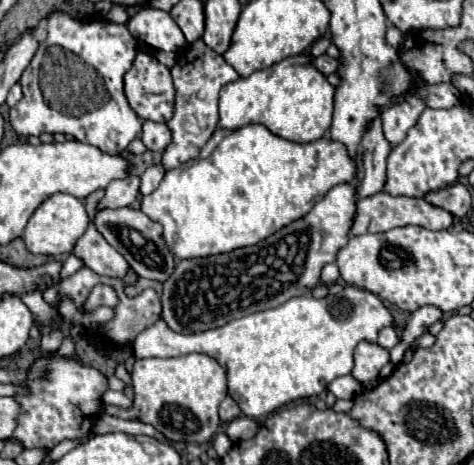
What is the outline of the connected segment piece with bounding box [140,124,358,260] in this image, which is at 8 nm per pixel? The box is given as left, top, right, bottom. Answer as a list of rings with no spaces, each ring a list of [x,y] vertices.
[[[248,124],[244,128],[238,128],[238,130],[224,130],[224,128],[218,128],[212,138],[206,142],[206,146],[202,148],[202,152],[198,154],[198,158],[190,160],[188,164],[182,164],[180,168],[174,168],[174,170],[168,170],[164,180],[160,182],[160,186],[148,194],[148,196],[142,196],[140,198],[140,210],[154,222],[158,222],[164,232],[164,242],[168,244],[168,248],[172,248],[172,254],[178,258],[178,260],[190,260],[190,258],[200,258],[200,256],[214,256],[214,254],[220,254],[220,252],[232,252],[236,248],[244,248],[244,246],[252,246],[252,244],[258,244],[260,240],[268,238],[272,232],[278,232],[280,228],[288,226],[290,222],[302,218],[318,200],[324,198],[324,194],[334,188],[336,184],[340,182],[350,182],[354,176],[356,176],[356,164],[350,160],[348,156],[348,150],[344,144],[340,142],[332,142],[330,138],[320,138],[316,142],[310,142],[310,144],[296,144],[296,142],[290,142],[290,140],[284,140],[276,134],[272,134],[268,128],[260,126],[260,124]]]

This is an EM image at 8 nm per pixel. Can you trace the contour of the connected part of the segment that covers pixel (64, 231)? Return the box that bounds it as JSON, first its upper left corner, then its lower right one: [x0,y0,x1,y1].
[24,194,88,256]

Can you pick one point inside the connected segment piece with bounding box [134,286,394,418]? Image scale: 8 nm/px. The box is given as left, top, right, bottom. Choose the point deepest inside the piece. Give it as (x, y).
(294, 351)

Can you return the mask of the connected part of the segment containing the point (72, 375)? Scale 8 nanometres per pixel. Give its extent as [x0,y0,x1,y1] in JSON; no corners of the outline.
[12,358,108,448]

